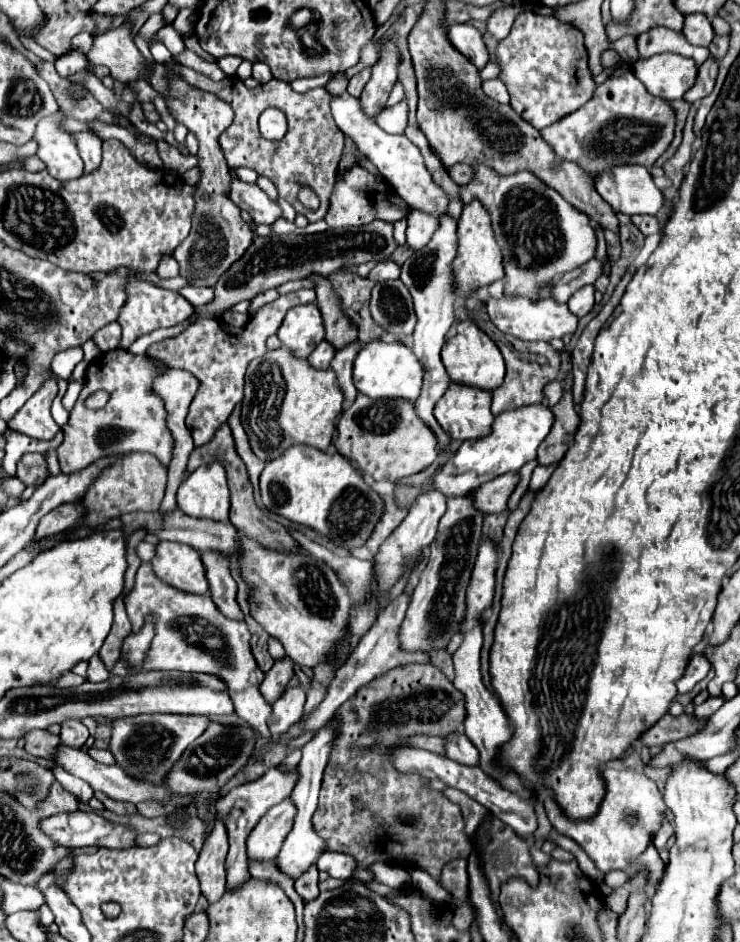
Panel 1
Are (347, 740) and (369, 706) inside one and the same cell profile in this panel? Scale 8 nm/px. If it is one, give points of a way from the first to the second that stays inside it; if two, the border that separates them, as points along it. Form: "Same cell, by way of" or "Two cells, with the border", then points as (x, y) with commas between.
Same cell, by way of (349, 741), (363, 739)

